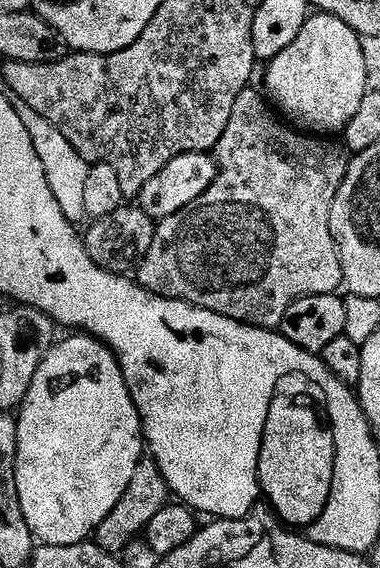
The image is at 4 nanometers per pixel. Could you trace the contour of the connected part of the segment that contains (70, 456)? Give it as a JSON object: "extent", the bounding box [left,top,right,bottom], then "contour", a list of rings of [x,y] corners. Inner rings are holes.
{"extent":[17,332,145,546],"contour":[[[75,332],[67,337],[71,338],[56,341],[41,360],[37,376],[33,376],[33,384],[29,384],[29,392],[17,410],[17,496],[21,496],[25,524],[44,546],[88,541],[101,520],[117,508],[117,500],[125,496],[137,464],[145,457],[143,425],[115,353],[89,334]]]}

